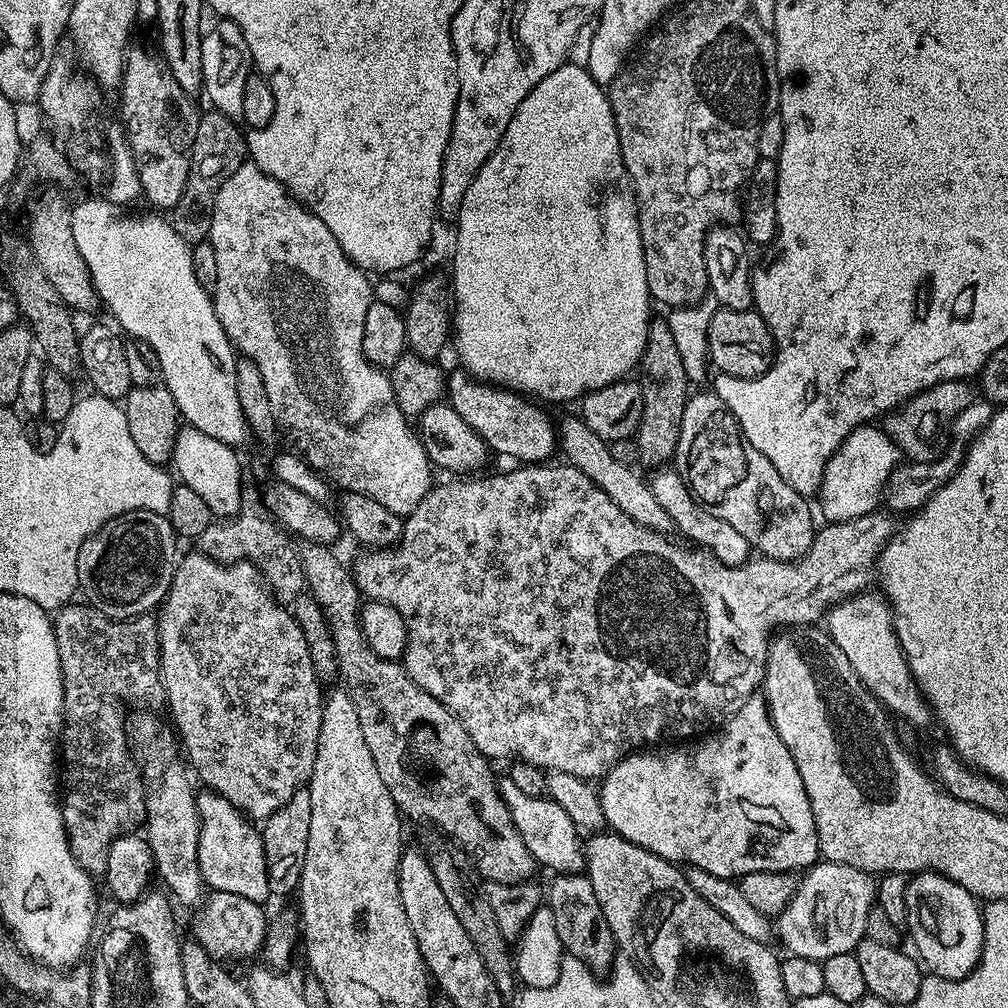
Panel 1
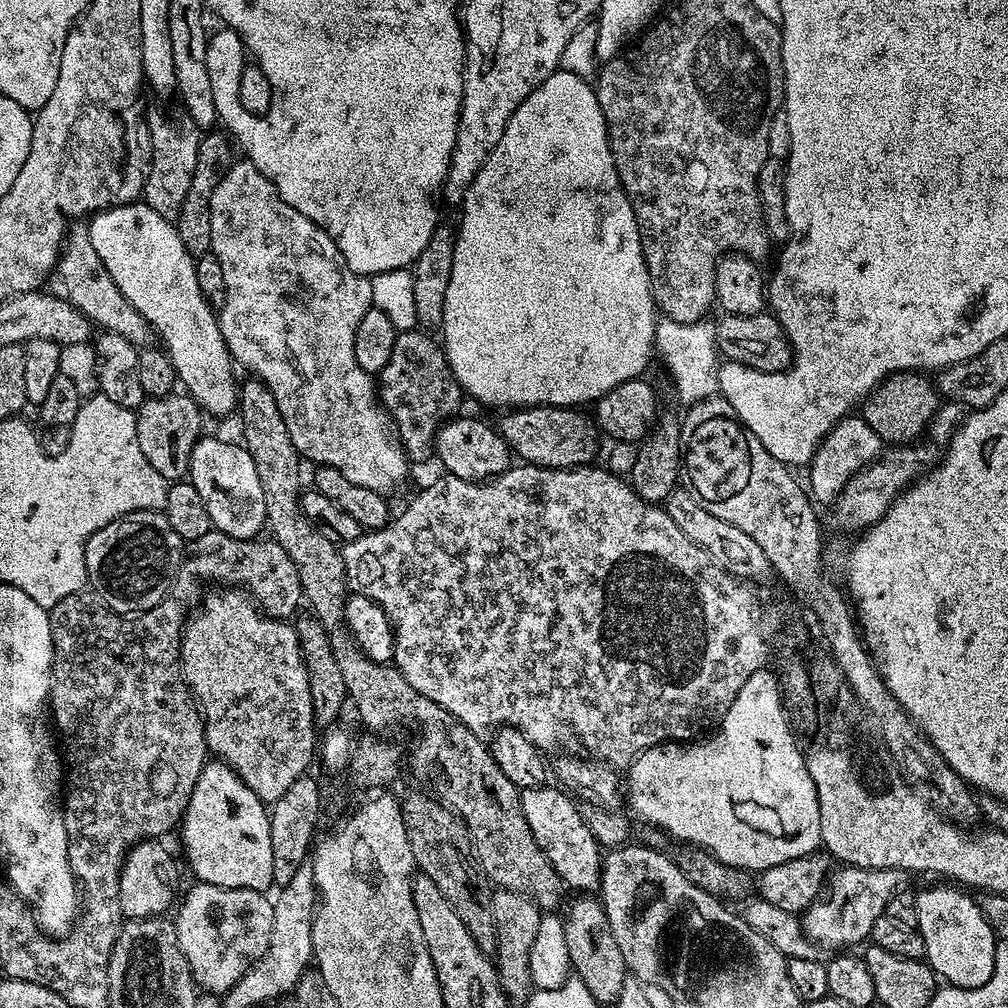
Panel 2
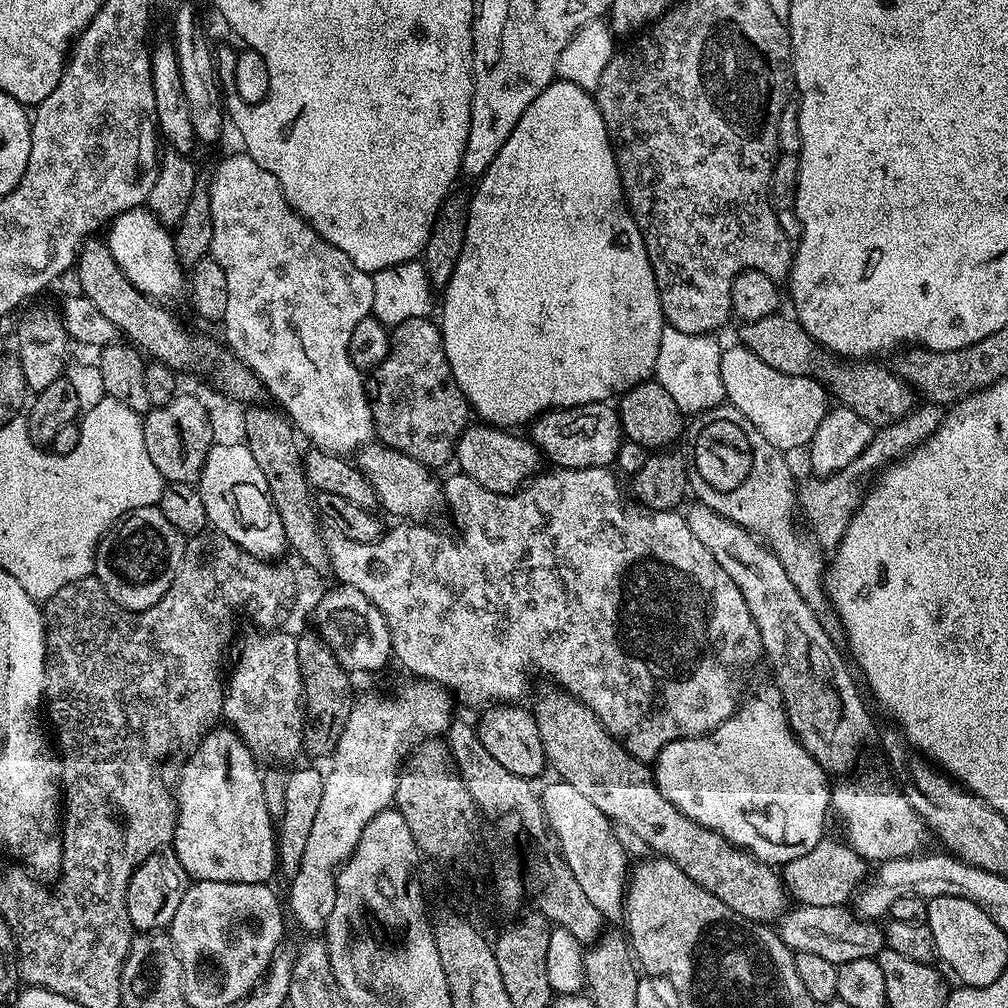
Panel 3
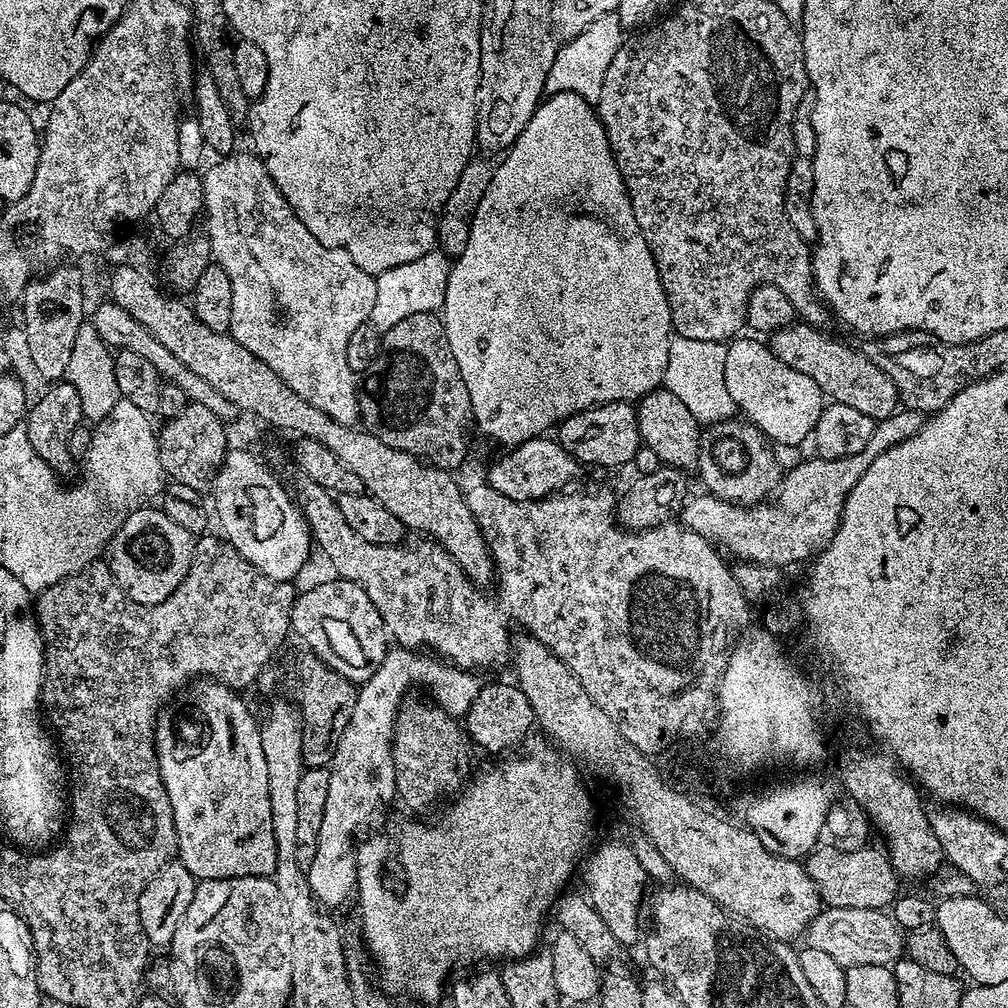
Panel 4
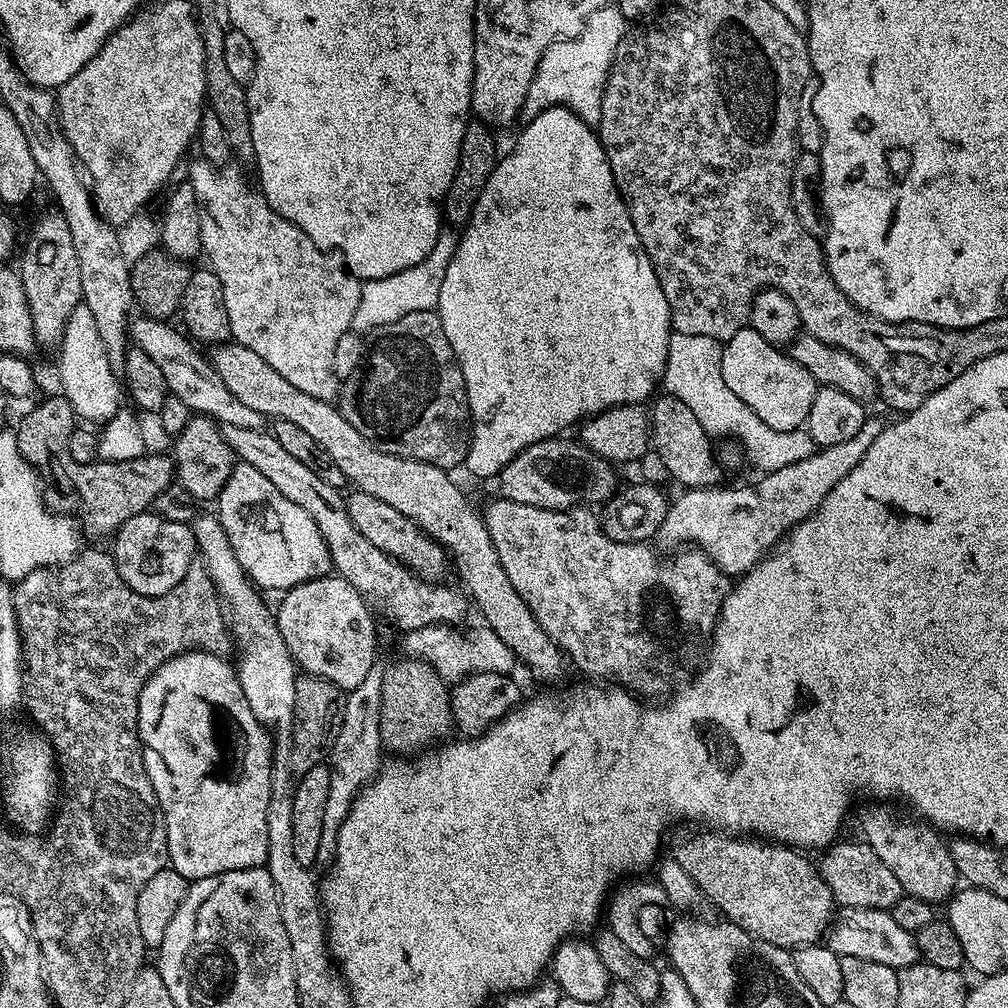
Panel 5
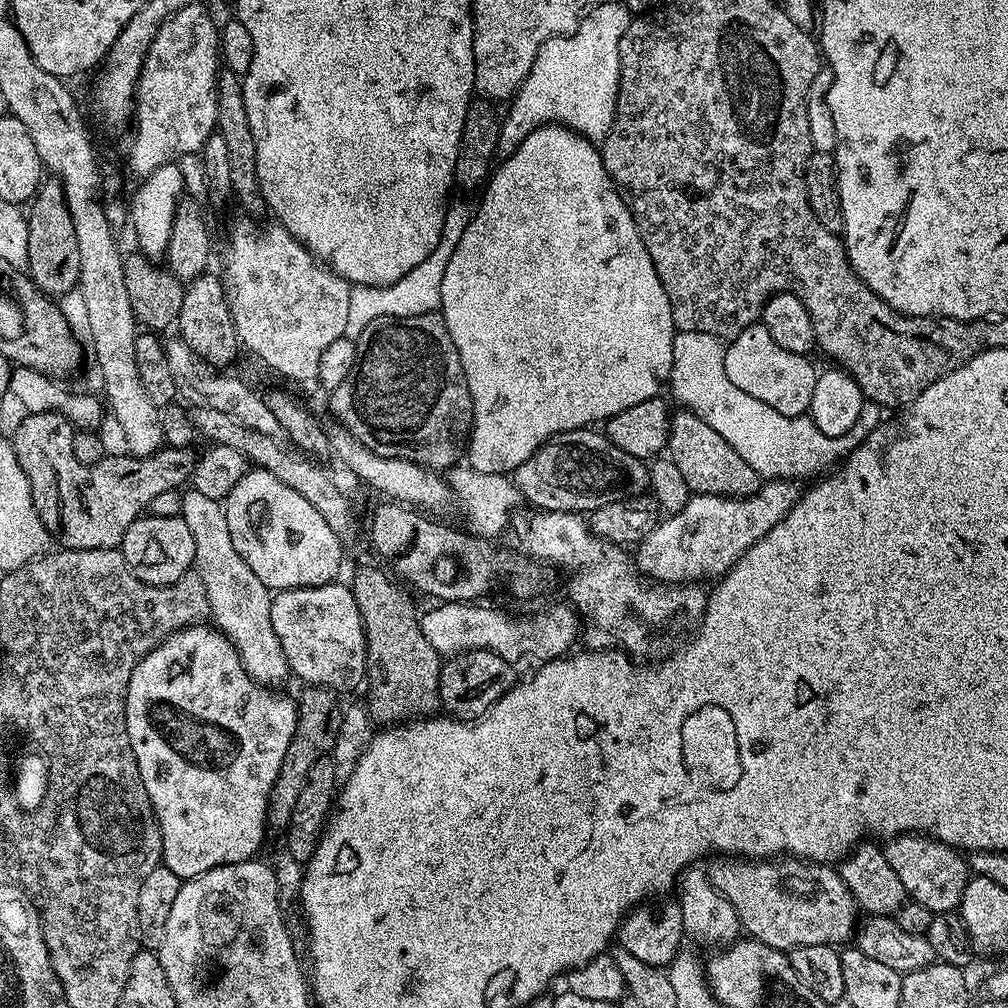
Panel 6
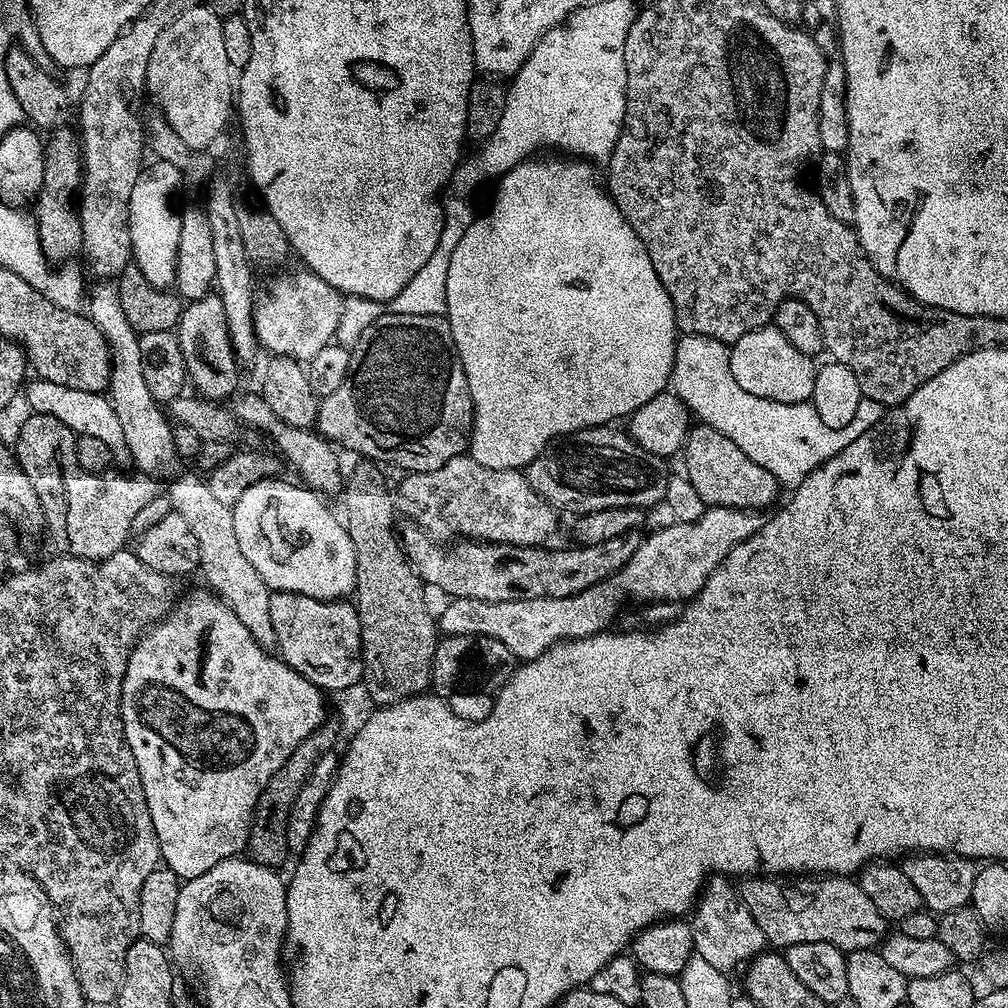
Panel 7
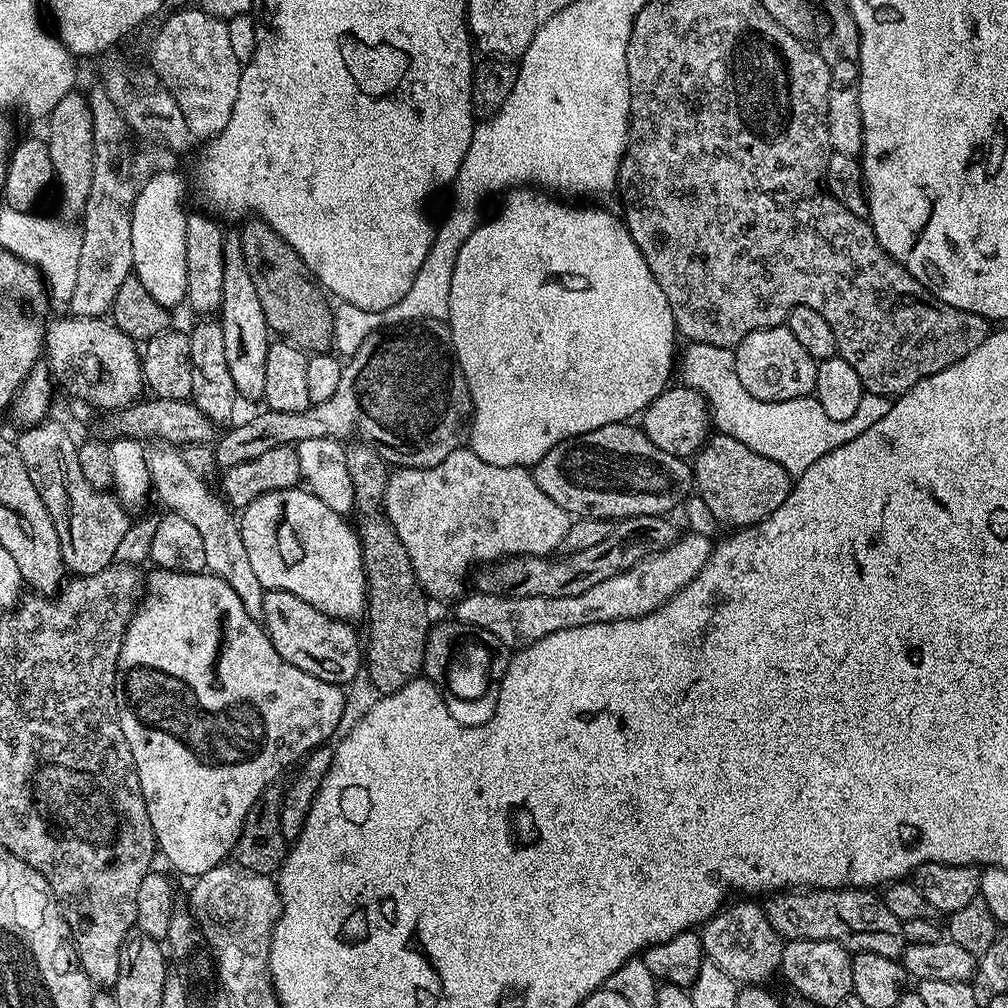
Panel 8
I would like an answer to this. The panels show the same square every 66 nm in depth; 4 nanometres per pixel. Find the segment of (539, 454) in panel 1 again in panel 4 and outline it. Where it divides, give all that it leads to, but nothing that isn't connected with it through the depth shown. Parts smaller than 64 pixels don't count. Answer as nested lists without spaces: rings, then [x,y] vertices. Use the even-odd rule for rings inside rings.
[[[619,400],[609,404],[598,404],[595,408],[587,408],[570,418],[560,421],[554,432],[554,439],[562,446],[562,450],[569,452],[576,463],[581,466],[593,464],[596,468],[620,468],[623,464],[631,465],[635,454],[642,447],[636,409],[629,401]]]

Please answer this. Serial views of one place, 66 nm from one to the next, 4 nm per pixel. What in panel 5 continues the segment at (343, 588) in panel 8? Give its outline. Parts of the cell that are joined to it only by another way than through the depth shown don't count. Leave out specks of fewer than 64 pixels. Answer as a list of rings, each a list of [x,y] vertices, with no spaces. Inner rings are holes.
[[[243,462],[237,463],[236,467],[232,469],[226,486],[220,491],[219,504],[218,515],[226,530],[226,538],[230,538],[230,546],[234,550],[242,570],[252,578],[252,582],[257,588],[287,590],[307,580],[314,580],[317,576],[323,576],[332,568],[328,547],[318,526],[314,526],[314,518],[310,518],[310,514],[306,514],[306,510],[302,510],[302,506],[294,506],[294,502],[290,502],[290,498],[282,498],[282,494],[278,494],[278,490],[274,486],[274,482],[270,482],[270,478],[262,478],[262,474],[258,474],[258,470],[254,470],[254,466]]]

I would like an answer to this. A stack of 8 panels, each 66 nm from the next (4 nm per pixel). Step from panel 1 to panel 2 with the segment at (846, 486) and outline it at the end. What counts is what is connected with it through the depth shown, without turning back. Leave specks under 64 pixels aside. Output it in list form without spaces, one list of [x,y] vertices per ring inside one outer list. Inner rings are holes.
[[[849,414],[843,420],[839,420],[830,430],[830,434],[826,434],[826,438],[821,440],[818,450],[812,456],[812,463],[807,465],[806,484],[810,489],[811,499],[817,505],[831,505],[840,497],[840,491],[850,482],[850,478],[857,476],[863,468],[868,467],[881,455],[881,452],[880,436],[874,434],[874,430],[870,430],[863,415]]]

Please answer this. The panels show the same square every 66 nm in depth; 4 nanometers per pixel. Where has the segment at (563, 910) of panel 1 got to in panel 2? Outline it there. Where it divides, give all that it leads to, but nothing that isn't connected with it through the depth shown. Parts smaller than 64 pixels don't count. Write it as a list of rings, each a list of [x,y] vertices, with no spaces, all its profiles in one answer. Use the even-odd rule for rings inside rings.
[[[580,894],[572,905],[567,905],[568,913],[563,913],[566,948],[570,950],[572,972],[584,983],[586,990],[594,994],[594,998],[602,1006],[615,1005],[619,1000],[624,985],[630,979],[628,963],[622,956],[622,946],[618,946],[618,938],[610,930],[610,922],[606,918],[606,910],[599,899],[592,894]]]

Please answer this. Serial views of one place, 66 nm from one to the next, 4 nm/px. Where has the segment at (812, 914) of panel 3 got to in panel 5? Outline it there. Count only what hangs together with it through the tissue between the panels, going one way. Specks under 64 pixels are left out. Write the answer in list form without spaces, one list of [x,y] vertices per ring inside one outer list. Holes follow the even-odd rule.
[[[840,908],[826,934],[826,946],[841,957],[865,959],[900,971],[919,961],[916,937],[899,926],[891,911],[881,908]]]

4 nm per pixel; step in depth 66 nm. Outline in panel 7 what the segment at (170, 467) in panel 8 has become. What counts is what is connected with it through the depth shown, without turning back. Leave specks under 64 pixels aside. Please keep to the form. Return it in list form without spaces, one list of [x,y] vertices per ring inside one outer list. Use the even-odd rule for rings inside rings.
[[[100,282],[96,289],[91,289],[86,300],[86,315],[94,321],[98,330],[108,343],[108,353],[112,355],[112,378],[110,381],[110,399],[117,412],[118,421],[122,424],[125,444],[131,456],[131,463],[139,471],[159,474],[168,468],[172,460],[177,459],[174,450],[173,425],[166,415],[165,409],[157,404],[150,390],[146,390],[146,378],[142,378],[142,350],[140,336],[126,322],[126,314],[122,310],[122,302],[118,298],[115,283]],[[190,470],[185,476],[176,476],[172,481],[166,484],[166,495],[171,504],[171,511],[182,514],[182,518],[190,526],[194,538],[198,541],[198,554],[200,555],[199,575],[204,575],[204,580],[209,589],[219,596],[220,601],[226,606],[230,606],[230,610],[234,610],[234,614],[238,616],[238,622],[242,622],[242,626],[246,626],[246,630],[250,630],[252,637],[262,646],[275,645],[274,626],[270,623],[270,598],[272,592],[268,584],[262,578],[262,574],[258,574],[258,570],[254,570],[254,566],[250,566],[249,560],[242,554],[242,549],[238,546],[238,537],[234,531],[234,514],[230,506],[225,506],[221,500],[216,499],[216,495],[210,490],[207,479],[203,475],[197,474]]]

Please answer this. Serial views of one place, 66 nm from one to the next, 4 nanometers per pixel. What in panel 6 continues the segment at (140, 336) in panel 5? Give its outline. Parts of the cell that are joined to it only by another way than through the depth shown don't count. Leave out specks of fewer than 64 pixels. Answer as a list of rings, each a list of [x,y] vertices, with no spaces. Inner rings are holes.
[[[173,338],[165,343],[165,352],[169,363],[170,374],[174,377],[177,395],[191,407],[208,406],[212,410],[223,411],[225,414],[234,416],[238,422],[252,430],[265,434],[268,438],[283,441],[286,438],[285,431],[278,423],[278,418],[270,410],[267,401],[258,396],[248,385],[229,373],[215,370],[196,354],[183,340]]]

